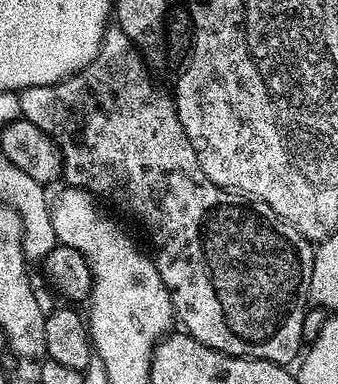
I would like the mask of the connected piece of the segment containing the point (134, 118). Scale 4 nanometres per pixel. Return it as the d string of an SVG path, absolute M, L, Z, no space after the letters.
M106 28L105 37L101 40L101 48L97 50L95 59L91 63L87 63L87 67L83 67L72 77L66 77L64 81L54 82L53 85L40 85L20 90L21 117L35 123L35 127L39 127L39 131L43 131L53 138L61 151L64 180L69 180L66 182L72 188L88 189L98 199L104 199L106 202L108 202L107 200L114 201L115 204L130 209L149 228L149 233L153 236L153 245L157 248L157 253L155 252L157 270L169 292L176 320L180 324L181 321L185 324L182 325L184 332L199 343L232 357L254 357L276 365L292 366L292 361L294 360L294 364L298 360L303 349L301 336L307 332L305 317L307 306L310 304L309 284L313 270L314 246L294 225L288 225L279 214L271 211L271 207L267 203L250 199L231 189L220 189L218 185L211 183L211 179L207 179L207 175L203 175L203 167L199 167L199 159L191 147L191 139L187 139L187 131L183 131L183 123L179 123L174 98L170 94L168 97L163 90L156 89L153 86L153 77L149 73L152 73L150 66L145 64L144 57L131 43L131 39L127 39L127 35L123 35L121 29Z

